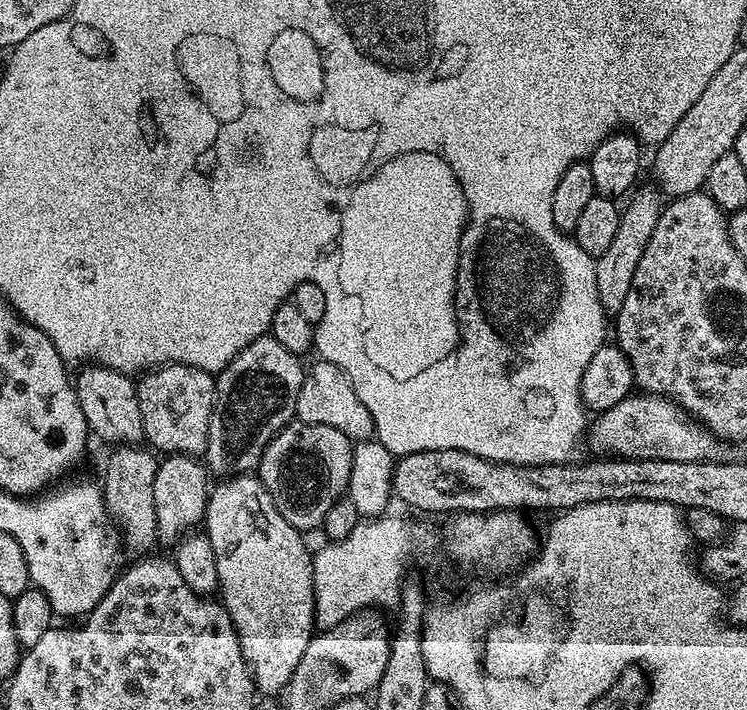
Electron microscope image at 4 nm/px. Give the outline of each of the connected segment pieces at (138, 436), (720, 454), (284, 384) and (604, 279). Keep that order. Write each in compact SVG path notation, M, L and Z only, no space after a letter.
M90 364L75 373L78 406L86 414L89 433L111 446L136 446L144 440L142 409L138 406L136 380L127 371L110 370L101 364Z
M633 394L618 406L610 406L591 421L586 433L593 453L625 460L673 460L674 462L724 462L729 459L729 445L719 440L709 428L693 420L683 408L659 394Z
M271 334L257 336L254 342L247 344L225 368L219 369L216 376L216 404L212 408L210 422L210 438L202 460L209 473L216 478L243 476L252 474L260 467L260 459L266 446L288 424L296 419L296 403L298 390L302 390L302 382L306 371L301 357L290 354L282 342L278 342Z
M637 191L627 201L629 204L623 205L618 222L618 234L614 234L614 239L610 241L606 254L595 257L598 298L602 302L605 313L615 314L622 310L622 302L626 302L630 282L634 282L634 270L638 270L638 261L642 259L642 253L646 251L646 242L650 242L650 234L654 234L654 226L658 226L662 196L659 191L651 191Z

